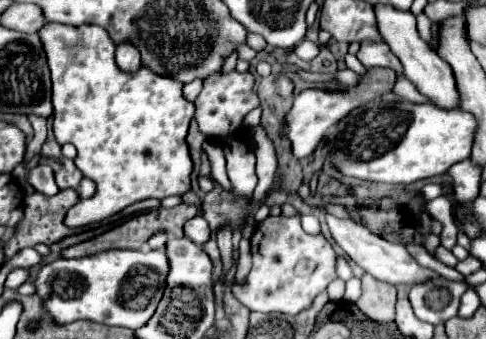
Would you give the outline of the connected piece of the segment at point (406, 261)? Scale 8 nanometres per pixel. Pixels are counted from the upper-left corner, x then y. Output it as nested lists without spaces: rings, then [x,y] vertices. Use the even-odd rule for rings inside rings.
[[[325,214],[327,218],[327,226],[329,226],[329,232],[333,236],[333,240],[369,274],[373,274],[377,280],[381,282],[389,282],[389,284],[417,284],[417,282],[423,282],[425,278],[433,278],[437,276],[433,270],[427,270],[427,268],[421,268],[413,256],[407,252],[405,246],[401,244],[391,244],[387,242],[385,238],[381,236],[375,236],[371,230],[367,230],[365,226],[349,220],[349,218],[335,218],[331,214]]]

